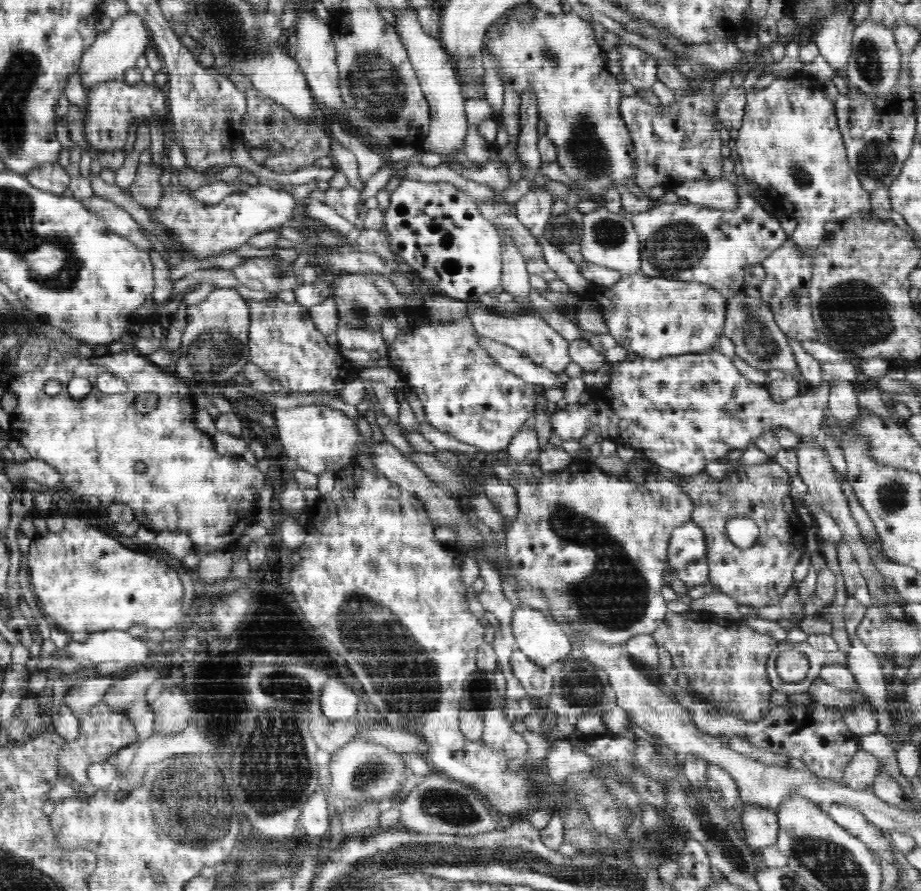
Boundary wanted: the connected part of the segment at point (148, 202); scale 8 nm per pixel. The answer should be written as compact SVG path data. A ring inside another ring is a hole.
M153 163L150 165L139 164L135 181L130 186L129 192L146 211L154 211L161 202L162 186L160 186L159 180L162 175L162 168Z

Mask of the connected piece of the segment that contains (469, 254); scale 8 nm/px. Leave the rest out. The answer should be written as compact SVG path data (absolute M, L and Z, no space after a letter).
M408 177L396 188L390 199L390 207L384 213L384 231L390 249L404 262L406 269L418 274L437 293L464 303L476 302L482 294L489 293L501 284L503 240L499 230L482 217L482 212L478 209L478 200L448 182L426 184L418 180L414 182Z

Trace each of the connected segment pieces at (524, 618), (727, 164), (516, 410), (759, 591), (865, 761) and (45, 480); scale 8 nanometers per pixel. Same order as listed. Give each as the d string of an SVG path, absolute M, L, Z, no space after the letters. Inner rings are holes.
M522 604L515 608L511 620L516 648L535 665L547 667L566 661L575 648L573 640L561 625L542 611Z
M724 158L723 172L720 173L720 176L688 180L676 186L672 192L678 199L686 199L691 204L719 211L733 211L734 208L740 208L741 203L738 186L733 185L730 181L734 168L736 168L736 163L731 158Z
M468 317L450 324L430 322L406 334L404 338L400 334L400 338L392 346L388 346L388 360L398 373L401 385L408 386L420 398L430 425L490 453L506 449L512 438L518 434L520 426L528 418L534 417L536 401L541 394L537 386L502 368L489 355L488 349L476 344L474 336L478 336L478 332Z
M776 461L774 462L764 462L764 464L753 466L737 466L736 470L728 471L728 474L724 476L724 478L712 478L709 474L698 473L697 475L687 476L684 478L684 482L677 482L678 485L682 489L684 489L685 493L689 496L690 500L693 500L693 514L690 515L689 520L697 521L697 524L701 525L701 528L704 528L705 531L705 543L706 543L706 552L705 552L705 561L708 563L709 568L709 584L717 590L717 592L722 592L722 594L726 594L726 596L731 596L738 602L738 604L751 606L753 608L764 608L764 606L774 606L777 605L780 600L784 597L786 592L788 592L788 588L794 584L794 568L796 568L796 564L800 562L800 558L802 558L802 553L804 552L804 546L806 544L806 531L807 527L800 519L800 515L798 515L798 511L796 505L794 504L794 499L790 494L790 474L784 469L780 464ZM741 516L750 516L756 524L758 525L758 538L756 538L756 542L750 548L740 548L736 546L726 534L725 526L728 524L729 520L732 518L741 517Z
M858 750L844 769L841 784L850 789L867 790L874 784L880 765L874 754Z
M26 460L26 462L10 464L10 468L3 465L3 472L10 476L10 480L18 486L21 478L32 478L40 485L46 485L51 489L61 488L60 473L50 464L44 460Z

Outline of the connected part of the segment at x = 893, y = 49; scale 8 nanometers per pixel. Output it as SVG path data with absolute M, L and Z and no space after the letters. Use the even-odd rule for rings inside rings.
M865 19L853 32L846 81L849 86L867 94L868 98L888 98L898 82L898 74L902 66L901 56L894 31L886 28L880 21Z

